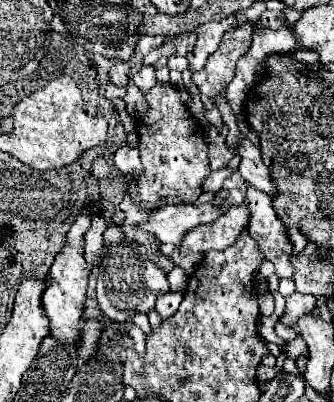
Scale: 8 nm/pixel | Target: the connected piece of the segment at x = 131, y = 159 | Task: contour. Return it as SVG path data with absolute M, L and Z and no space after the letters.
M123 144L115 156L113 156L113 164L125 172L127 176L142 176L143 166L141 166L141 160L139 160L139 148L137 146L129 146L129 144Z

